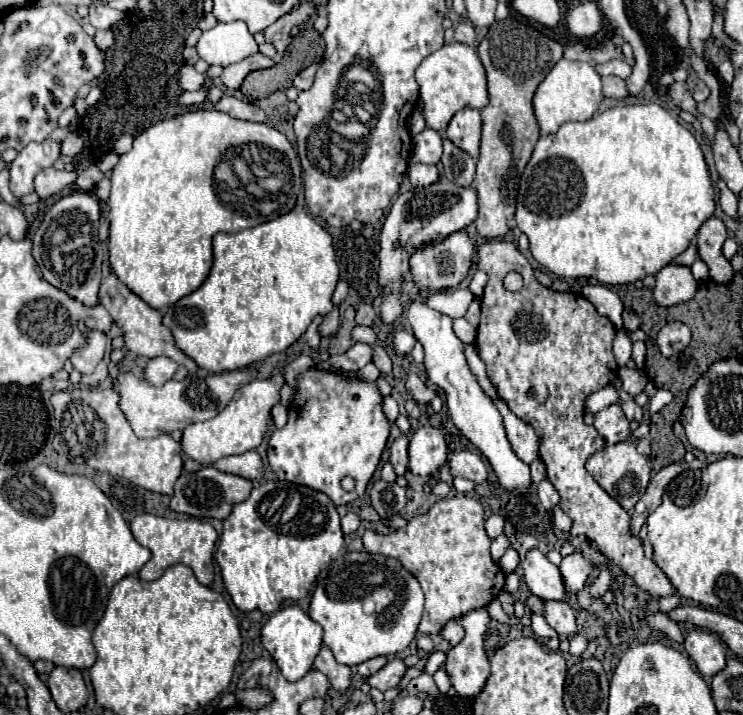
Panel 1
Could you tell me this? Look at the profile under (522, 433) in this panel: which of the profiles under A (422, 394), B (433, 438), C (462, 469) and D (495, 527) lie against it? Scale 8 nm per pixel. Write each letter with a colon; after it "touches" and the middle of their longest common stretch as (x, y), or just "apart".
A: apart
B: apart
C: apart
D: apart

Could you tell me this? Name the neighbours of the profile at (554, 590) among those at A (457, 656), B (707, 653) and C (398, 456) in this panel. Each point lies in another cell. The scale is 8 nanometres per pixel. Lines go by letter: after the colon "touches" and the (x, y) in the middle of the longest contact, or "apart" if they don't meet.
A: apart
B: apart
C: apart

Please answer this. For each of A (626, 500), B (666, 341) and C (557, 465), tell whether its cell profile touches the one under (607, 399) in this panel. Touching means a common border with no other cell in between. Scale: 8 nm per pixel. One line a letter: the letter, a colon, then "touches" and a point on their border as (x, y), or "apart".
A: apart
B: apart
C: touches (592, 393)

